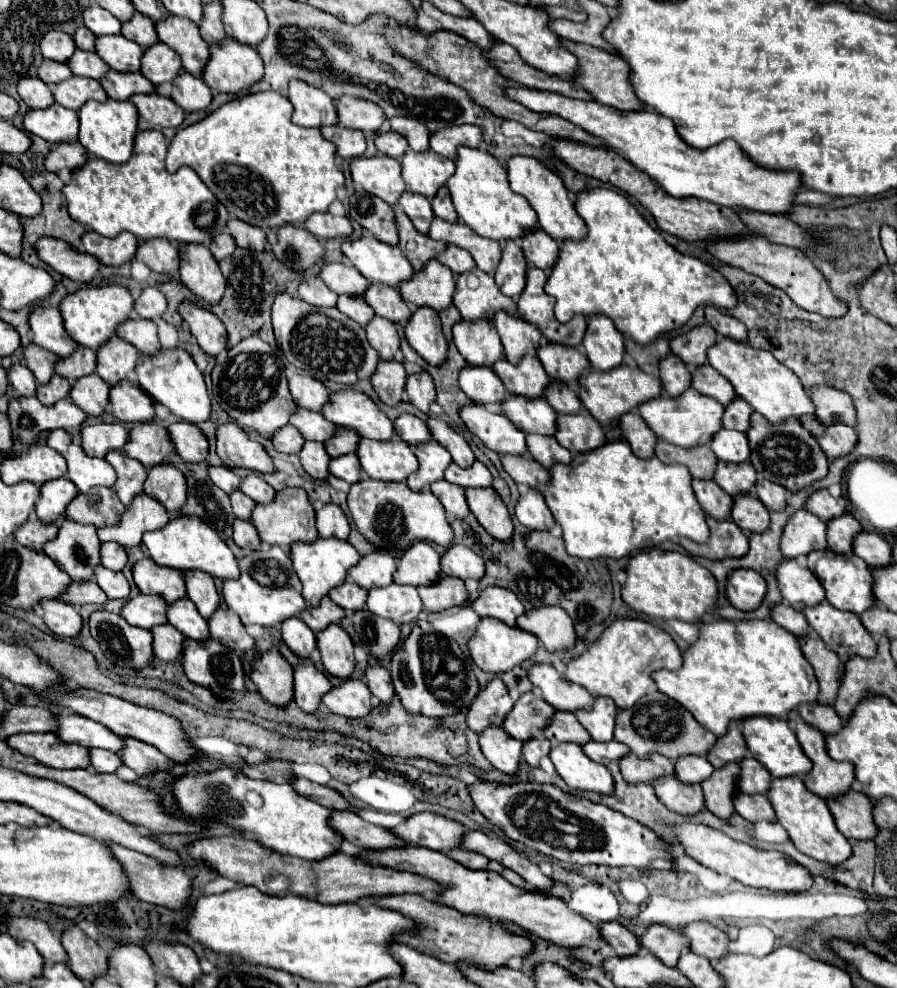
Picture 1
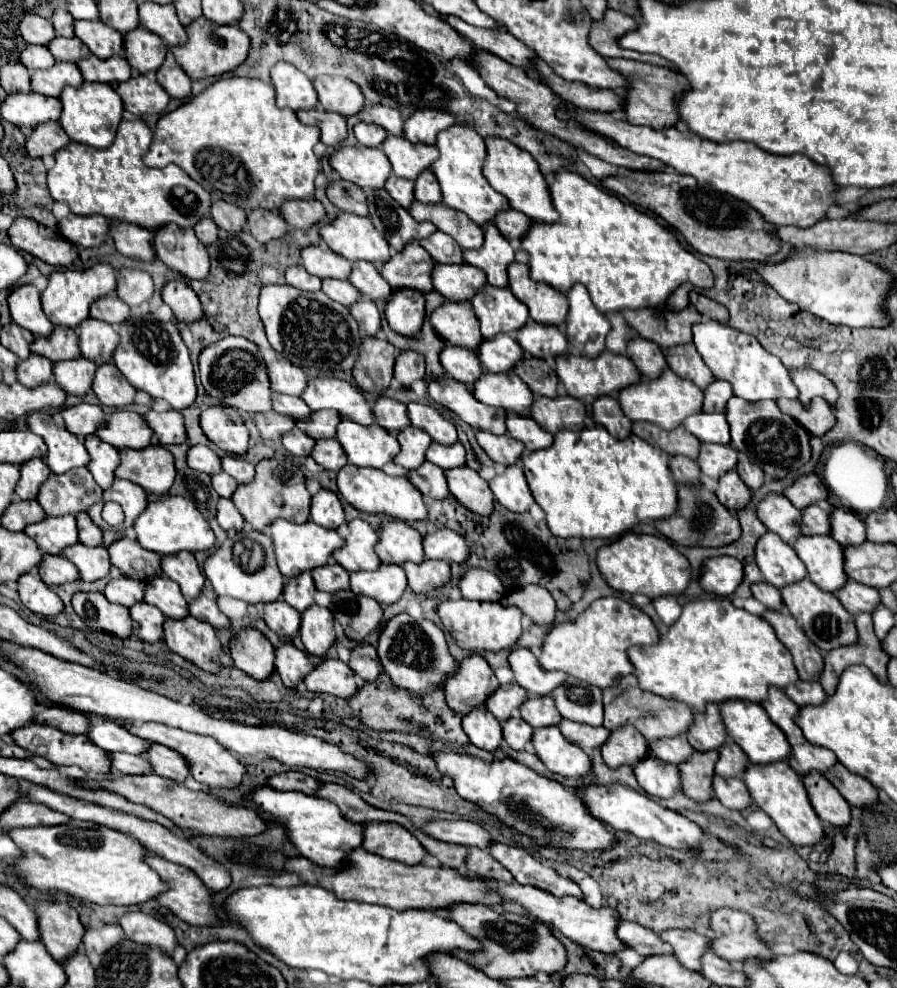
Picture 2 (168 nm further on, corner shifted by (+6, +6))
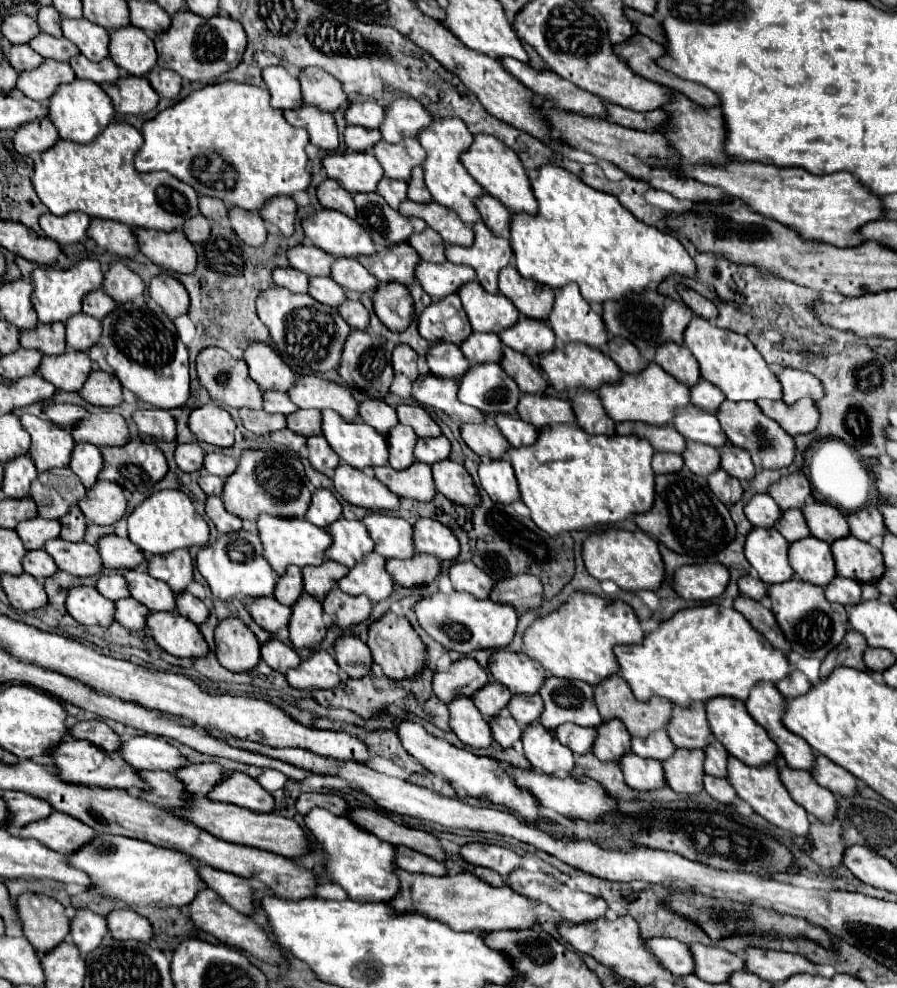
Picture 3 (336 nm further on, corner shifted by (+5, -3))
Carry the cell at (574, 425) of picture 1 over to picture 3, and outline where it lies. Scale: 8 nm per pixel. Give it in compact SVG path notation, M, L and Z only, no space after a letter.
M524 395L518 403L520 417L542 429L550 423L576 423L574 409L570 401L556 399L556 397L542 397L542 395Z

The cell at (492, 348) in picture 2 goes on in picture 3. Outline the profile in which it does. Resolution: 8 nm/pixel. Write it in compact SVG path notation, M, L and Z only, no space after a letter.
M472 333L462 345L462 353L470 363L500 363L502 341L494 333Z

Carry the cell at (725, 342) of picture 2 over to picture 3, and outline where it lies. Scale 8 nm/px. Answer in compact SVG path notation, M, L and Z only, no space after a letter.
M694 317L684 331L684 345L700 363L700 373L706 381L716 385L730 401L758 401L758 399L782 399L782 387L778 377L770 371L758 349L740 333L720 329L706 319Z

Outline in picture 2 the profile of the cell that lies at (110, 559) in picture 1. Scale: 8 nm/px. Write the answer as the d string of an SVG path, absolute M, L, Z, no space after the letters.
M81 512L75 518L77 518L79 542L85 544L85 546L101 546L103 544L103 534L101 534L101 530L97 526L93 526L87 512Z

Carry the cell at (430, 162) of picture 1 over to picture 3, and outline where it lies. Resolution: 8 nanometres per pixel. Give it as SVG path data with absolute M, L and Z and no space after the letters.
M404 139L396 145L380 141L372 147L372 153L384 167L386 177L402 181L410 181L412 169L426 161L426 151L420 147L418 139Z

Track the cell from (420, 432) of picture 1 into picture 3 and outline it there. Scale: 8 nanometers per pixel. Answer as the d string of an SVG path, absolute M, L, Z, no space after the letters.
M366 399L364 403L360 403L358 411L360 411L362 421L374 427L380 435L388 435L388 431L398 425L396 409L380 399Z

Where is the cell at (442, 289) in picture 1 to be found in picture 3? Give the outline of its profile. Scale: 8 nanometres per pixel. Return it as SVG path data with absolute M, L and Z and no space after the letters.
M400 243L392 249L382 249L372 257L358 257L358 261L380 281L380 283L414 283L414 267L418 267L418 253L408 245Z

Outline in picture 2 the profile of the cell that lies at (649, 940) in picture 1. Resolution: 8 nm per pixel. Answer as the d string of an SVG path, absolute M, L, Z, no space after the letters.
M665 930L661 932L661 938L673 946L675 956L685 968L701 972L701 956L711 948L711 938L695 930Z

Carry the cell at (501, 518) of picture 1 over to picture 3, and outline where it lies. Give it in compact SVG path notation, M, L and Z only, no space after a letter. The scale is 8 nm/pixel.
M440 461L432 465L432 475L438 493L448 497L450 501L458 505L474 505L480 499L480 493L470 477L470 473L464 469L464 465L454 461Z

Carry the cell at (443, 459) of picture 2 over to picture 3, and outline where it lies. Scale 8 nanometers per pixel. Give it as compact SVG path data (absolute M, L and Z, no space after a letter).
M444 435L432 437L432 439L418 439L416 449L414 449L416 461L426 463L426 465L446 461L446 459L450 459L450 453L452 453L452 445Z

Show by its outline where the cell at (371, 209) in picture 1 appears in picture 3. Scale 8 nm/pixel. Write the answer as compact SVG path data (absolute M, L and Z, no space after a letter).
M326 179L326 181L318 187L316 195L318 195L318 201L322 203L322 207L340 211L340 213L356 219L356 207L354 207L352 193L348 193L346 189L342 189L334 179Z

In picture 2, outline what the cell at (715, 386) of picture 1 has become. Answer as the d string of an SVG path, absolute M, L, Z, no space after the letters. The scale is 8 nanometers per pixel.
M685 344L685 346L673 346L671 350L665 352L667 364L669 368L679 374L681 378L691 380L693 384L697 384L701 390L715 380L713 374L709 374L709 368L705 366L705 362L701 362L701 356L697 354L693 344Z

